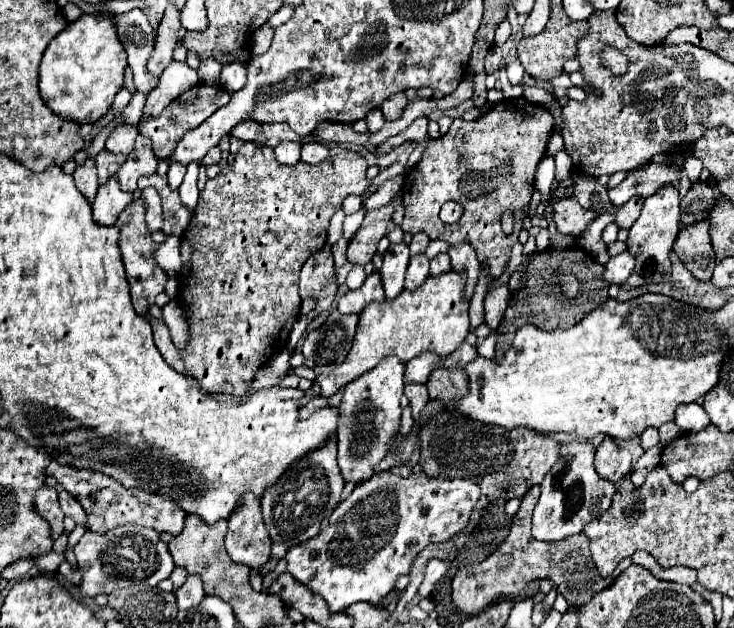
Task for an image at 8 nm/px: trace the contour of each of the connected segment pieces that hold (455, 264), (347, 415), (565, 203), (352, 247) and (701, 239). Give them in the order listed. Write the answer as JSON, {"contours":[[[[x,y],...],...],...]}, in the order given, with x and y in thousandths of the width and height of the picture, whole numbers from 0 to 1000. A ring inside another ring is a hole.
{"contours":[[[[621,387],[621,390],[613,390],[610,406],[619,432],[635,432],[635,476],[640,476],[654,432],[654,416],[649,409],[649,400],[646,393],[640,393],[640,387]]],[[[520,572],[510,591],[490,597],[469,616],[460,674],[460,740],[471,766],[499,766],[510,744],[526,728],[531,705],[545,680],[545,635],[550,619],[550,578],[545,572]]],[[[749,307],[745,320],[755,325],[753,350],[760,368],[771,371],[771,374],[785,374],[787,377],[798,365],[798,358],[812,346],[809,336],[790,330],[781,312],[759,315]]],[[[529,323],[518,333],[499,336],[499,346],[474,387],[474,416],[496,422],[507,412],[515,396],[515,384],[529,371],[529,355],[534,349],[537,330]]],[[[959,349],[929,361],[918,387],[918,403],[948,444],[967,447],[970,428],[975,422],[973,396],[967,387],[967,352]]]]}

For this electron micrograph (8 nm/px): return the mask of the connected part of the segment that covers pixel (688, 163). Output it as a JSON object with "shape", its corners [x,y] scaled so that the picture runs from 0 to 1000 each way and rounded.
{"shape":[[[943,247],[935,250],[935,256],[932,256],[932,272],[937,275],[940,288],[948,291],[948,288],[951,288],[951,279],[954,279],[954,272],[956,272],[956,256],[948,253],[948,250],[943,250]]]}

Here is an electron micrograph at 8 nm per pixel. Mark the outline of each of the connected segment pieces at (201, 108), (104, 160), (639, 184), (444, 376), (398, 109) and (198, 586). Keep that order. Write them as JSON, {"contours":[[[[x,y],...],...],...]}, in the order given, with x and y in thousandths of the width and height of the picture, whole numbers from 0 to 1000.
{"contours":[[[[264,135],[259,145],[248,148],[243,158],[237,158],[223,177],[221,183],[215,183],[213,189],[199,189],[199,183],[191,186],[188,193],[188,209],[199,218],[207,221],[207,237],[213,244],[215,253],[229,253],[232,244],[237,240],[240,228],[248,221],[248,215],[264,202],[270,202],[275,193],[281,193],[294,174],[300,174],[302,167],[308,167],[313,161],[313,148],[305,145],[302,139],[294,135]]],[[[136,240],[131,247],[131,269],[134,269],[134,285],[136,291],[144,291],[150,279],[155,279],[161,272],[161,266],[172,256],[169,247],[155,247],[150,240]]],[[[880,260],[872,269],[864,269],[856,275],[856,282],[837,301],[831,301],[831,320],[837,326],[850,326],[861,314],[883,314],[891,311],[899,298],[905,295],[918,295],[924,298],[924,282],[918,269],[907,263],[894,263],[894,260]]],[[[597,584],[589,591],[586,604],[580,607],[586,635],[608,635],[621,639],[638,626],[638,604],[632,588],[610,588]]],[[[542,148],[542,151],[531,154],[531,158],[518,170],[518,177],[523,180],[526,193],[537,193],[537,189],[545,189],[545,186],[548,186],[553,167],[556,167],[553,151],[550,151],[550,148]]],[[[256,916],[253,928],[237,941],[243,967],[245,970],[262,970],[278,954],[278,938],[275,938],[275,922],[270,916]]]]}

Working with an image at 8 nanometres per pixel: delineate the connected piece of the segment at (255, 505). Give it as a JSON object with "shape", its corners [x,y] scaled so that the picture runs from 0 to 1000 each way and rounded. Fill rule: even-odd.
{"shape":[[[332,788],[319,820],[311,826],[308,877],[313,890],[349,906],[354,916],[362,916],[357,912],[357,903],[368,887],[368,865],[371,861],[354,817],[354,795]]]}

